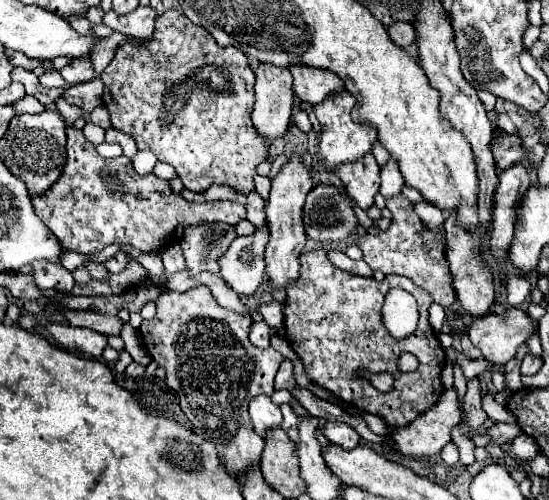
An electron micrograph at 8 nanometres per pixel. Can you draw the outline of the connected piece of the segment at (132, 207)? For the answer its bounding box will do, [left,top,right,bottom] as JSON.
[33,97,245,253]

